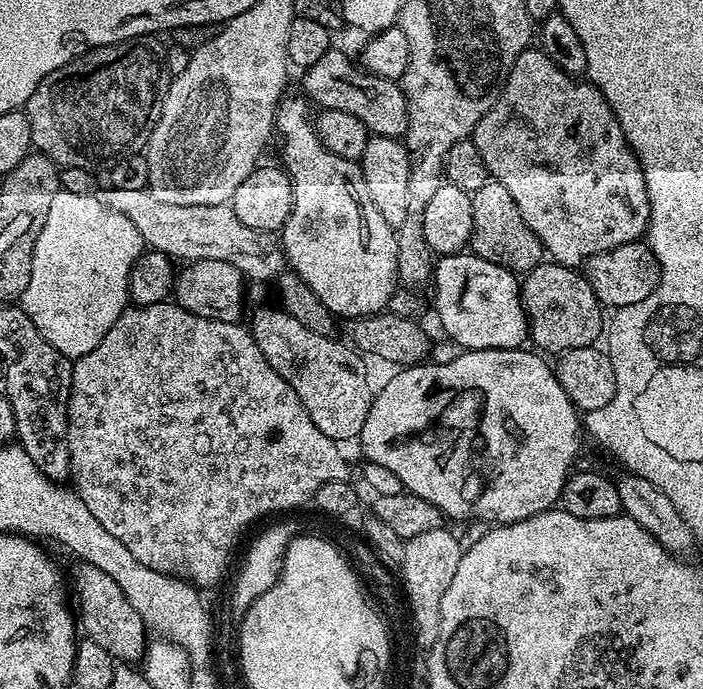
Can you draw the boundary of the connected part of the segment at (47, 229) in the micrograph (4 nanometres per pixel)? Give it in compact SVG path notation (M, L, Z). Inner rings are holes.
M61 190L50 202L50 214L34 242L34 254L30 262L30 282L18 298L19 307L38 326L38 334L46 338L56 350L71 360L77 360L94 350L102 338L118 322L125 308L129 307L128 283L131 268L145 251L144 240L134 227L134 222L118 210L110 210L100 201L99 195L70 194Z

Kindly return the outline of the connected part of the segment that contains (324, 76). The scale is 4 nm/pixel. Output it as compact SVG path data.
M329 50L304 73L304 92L317 109L342 110L342 114L354 114L368 127L372 136L403 137L408 131L408 103L403 87L397 81L374 76L359 63L356 64L344 52Z

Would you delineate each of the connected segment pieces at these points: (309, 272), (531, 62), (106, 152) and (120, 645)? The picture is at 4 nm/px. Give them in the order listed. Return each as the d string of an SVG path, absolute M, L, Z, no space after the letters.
M289 95L281 100L276 109L275 131L284 139L284 161L282 167L287 172L294 192L294 206L290 218L286 218L278 233L279 243L284 249L285 261L291 271L305 280L306 285L329 308L336 318L359 318L374 316L385 311L398 289L398 246L396 233L386 226L386 218L378 214L374 201L370 199L370 189L362 174L359 163L346 158L338 158L320 141L316 132L313 113L308 113L310 104L299 95Z
M529 47L514 62L510 74L504 83L504 89L500 91L500 97L486 110L482 122L473 130L471 140L478 146L478 154L482 154L482 162L486 162L486 170L489 177L496 180L506 190L510 190L510 198L514 198L518 211L522 213L522 218L526 218L526 226L534 230L534 234L542 242L545 253L555 263L565 264L567 268L579 269L587 265L590 258L596 254L602 254L606 250L614 250L623 244L635 244L647 233L648 219L650 218L650 202L648 201L648 191L646 182L642 174L642 166L638 158L632 153L632 147L626 142L622 134L622 126L618 126L618 118L614 110L606 102L606 98L591 82L584 78L567 76L554 62L550 62L548 55L540 51L539 47Z
M155 35L142 36L134 40L123 40L121 44L91 48L88 52L83 52L81 56L74 57L66 66L62 66L50 74L46 74L46 78L42 78L42 82L38 82L38 90L34 90L34 94L30 94L26 105L33 149L41 156L49 156L60 168L78 166L79 168L91 168L93 170L107 170L128 156L143 153L148 147L150 134L162 114L162 102L166 98L166 90L168 89L170 79L166 63L165 45L160 45L156 40L159 39Z
M83 562L75 565L76 573L72 580L76 583L74 588L74 612L78 617L79 627L87 639L98 642L106 654L124 666L136 666L145 658L145 652L150 643L150 629L145 624L142 614L134 610L134 606L122 594L118 582L110 578L110 574L102 574L98 566Z

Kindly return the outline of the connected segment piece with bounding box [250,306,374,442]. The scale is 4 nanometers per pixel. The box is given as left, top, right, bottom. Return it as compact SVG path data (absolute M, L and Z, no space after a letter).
M280 306L268 307L257 307L257 312L252 316L252 324L250 323L250 331L258 350L262 350L266 362L270 362L270 366L274 366L279 376L292 387L294 394L298 394L302 406L306 406L306 414L314 418L314 426L318 426L318 430L322 430L326 438L337 442L355 441L360 435L362 426L366 426L366 414L370 414L374 395L374 388L368 385L365 357L347 343L339 344L332 336L323 336L308 330Z

